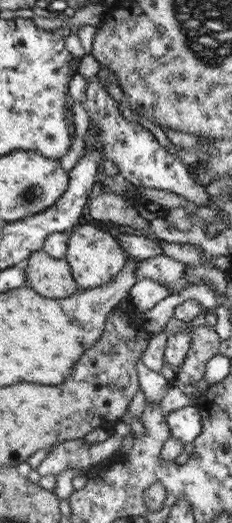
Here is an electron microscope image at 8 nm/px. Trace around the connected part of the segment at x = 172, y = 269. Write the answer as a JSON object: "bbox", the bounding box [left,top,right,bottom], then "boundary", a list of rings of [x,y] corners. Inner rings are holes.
{"bbox":[134,255,191,294],"boundary":[[[166,255],[140,260],[134,268],[134,277],[136,280],[149,278],[166,286],[171,294],[178,294],[191,284],[190,279],[186,279],[185,265]]]}

